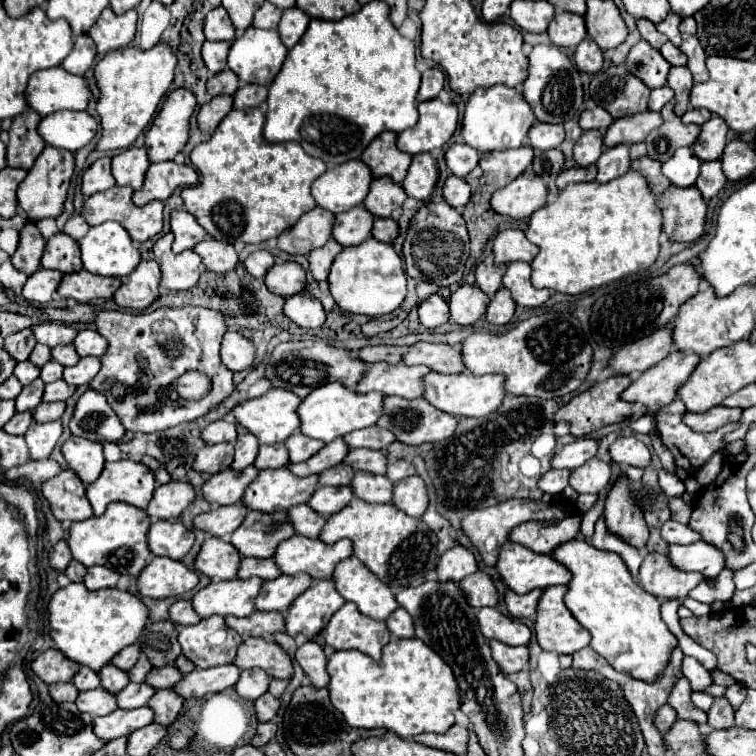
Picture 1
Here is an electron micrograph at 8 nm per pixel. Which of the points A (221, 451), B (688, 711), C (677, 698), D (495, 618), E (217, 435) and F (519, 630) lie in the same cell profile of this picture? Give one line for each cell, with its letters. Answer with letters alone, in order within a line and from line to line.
A
B C
D F
E

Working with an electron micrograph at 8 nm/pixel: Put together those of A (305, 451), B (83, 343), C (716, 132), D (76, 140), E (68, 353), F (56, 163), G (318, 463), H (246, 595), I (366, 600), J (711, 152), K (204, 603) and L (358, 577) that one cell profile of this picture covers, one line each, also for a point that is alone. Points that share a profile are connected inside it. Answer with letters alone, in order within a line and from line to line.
A
B
C J
D
E
F
G
H K
I L

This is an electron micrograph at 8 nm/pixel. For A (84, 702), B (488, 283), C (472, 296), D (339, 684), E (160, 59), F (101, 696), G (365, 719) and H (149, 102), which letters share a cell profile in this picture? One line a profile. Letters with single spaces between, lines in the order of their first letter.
A F
B
C
D G
E H

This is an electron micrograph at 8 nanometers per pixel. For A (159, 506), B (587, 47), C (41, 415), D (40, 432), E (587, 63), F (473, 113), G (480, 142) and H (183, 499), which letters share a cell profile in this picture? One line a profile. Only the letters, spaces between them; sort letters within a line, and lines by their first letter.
A H
B E
C
D
F G

